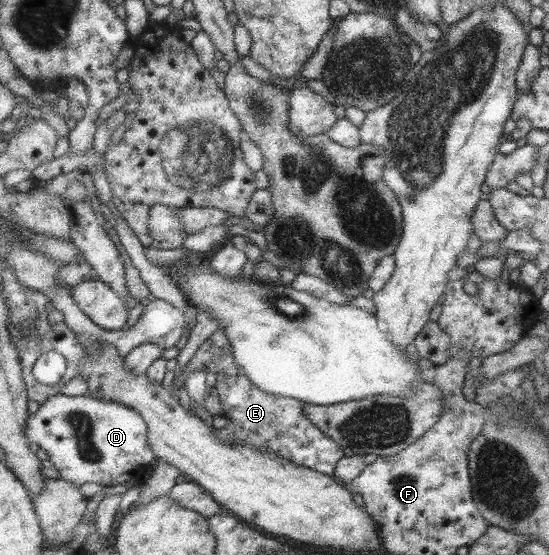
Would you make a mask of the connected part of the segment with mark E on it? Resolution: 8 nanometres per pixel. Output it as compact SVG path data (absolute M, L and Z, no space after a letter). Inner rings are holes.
M217 373L214 386L224 409L223 417L231 421L216 432L216 438L236 444L250 443L257 449L271 451L281 459L333 477L338 462L344 457L342 448L306 418L302 411L305 403L261 391L245 375Z

